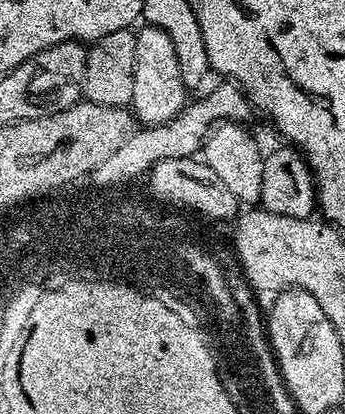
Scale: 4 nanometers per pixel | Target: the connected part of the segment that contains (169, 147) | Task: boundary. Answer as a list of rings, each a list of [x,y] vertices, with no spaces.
[[[229,80],[222,81],[220,84],[222,86],[215,87],[202,102],[190,101],[170,122],[165,122],[161,126],[137,128],[141,130],[134,129],[121,147],[115,152],[111,152],[111,156],[107,156],[107,160],[103,164],[94,168],[91,181],[97,186],[105,186],[101,188],[113,188],[109,186],[117,186],[120,182],[129,182],[136,174],[144,175],[152,170],[153,165],[157,162],[172,158],[194,157],[204,147],[205,140],[209,137],[209,131],[220,123],[230,120],[242,124],[248,123],[251,103],[245,97],[244,90]]]

